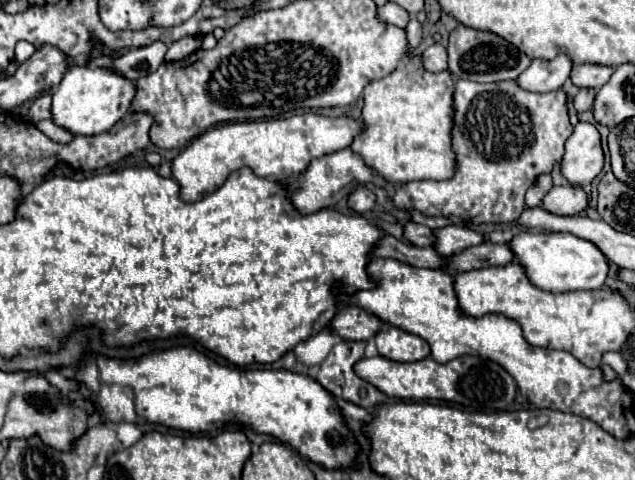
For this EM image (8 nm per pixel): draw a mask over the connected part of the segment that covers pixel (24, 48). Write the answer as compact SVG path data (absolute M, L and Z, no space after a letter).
M20 40L20 42L16 44L16 60L18 60L18 62L26 62L26 60L32 56L34 50L36 50L36 48L34 48L30 42Z

